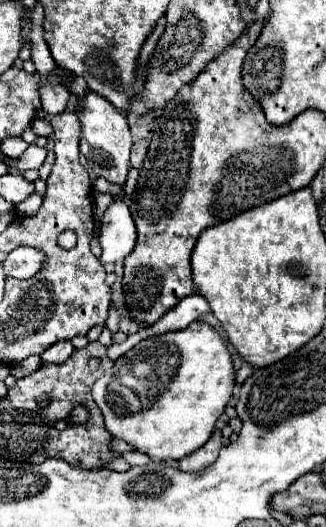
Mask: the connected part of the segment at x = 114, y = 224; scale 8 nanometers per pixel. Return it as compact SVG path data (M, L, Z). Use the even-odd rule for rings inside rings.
M111 203L103 215L103 225L101 225L101 263L111 267L117 261L125 259L133 247L135 247L135 239L137 239L137 229L133 223L133 217L129 213L129 207L125 203Z

